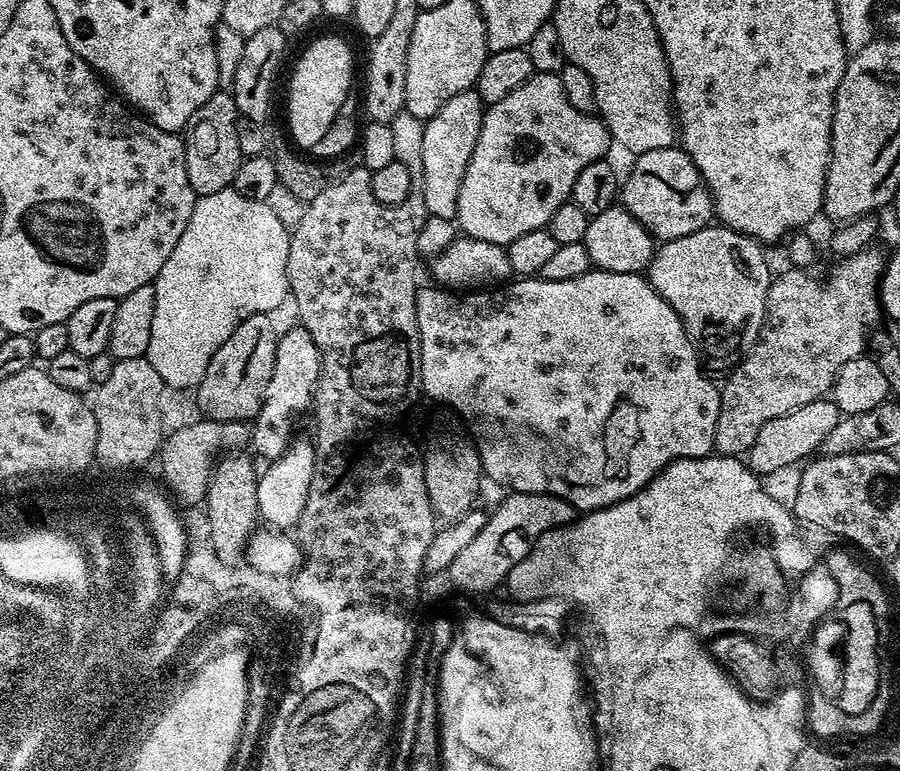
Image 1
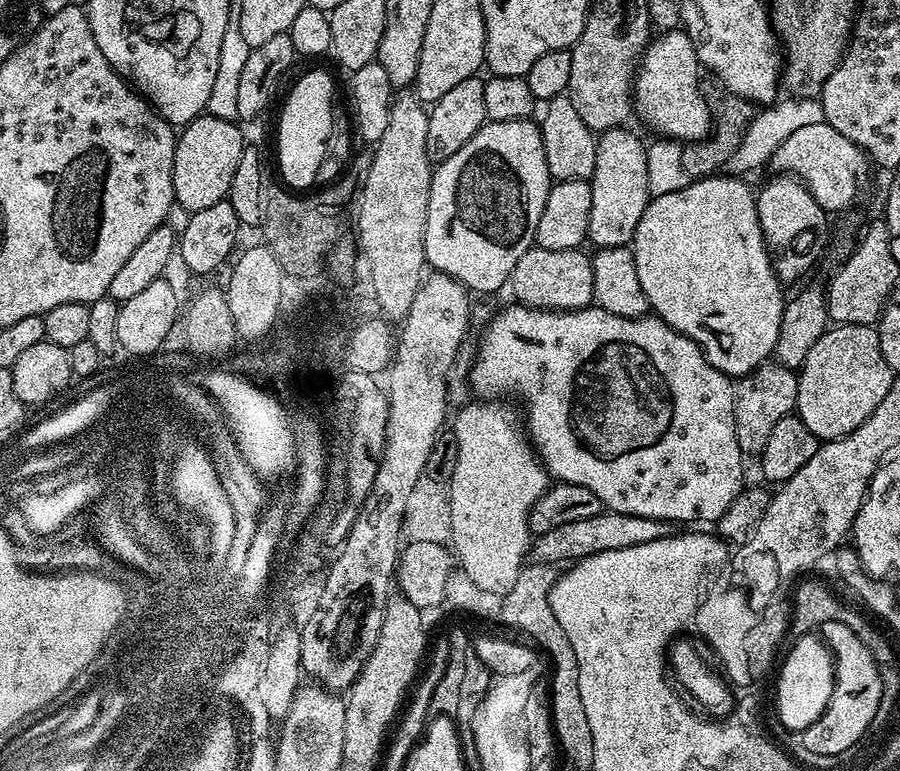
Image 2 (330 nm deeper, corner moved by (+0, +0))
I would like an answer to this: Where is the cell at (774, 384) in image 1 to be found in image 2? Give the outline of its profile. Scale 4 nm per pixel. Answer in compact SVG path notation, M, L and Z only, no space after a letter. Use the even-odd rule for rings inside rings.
M765 362L753 370L752 375L739 377L734 406L734 434L738 434L741 453L758 454L770 438L770 430L783 416L793 415L798 398L798 376L791 368L775 362Z

